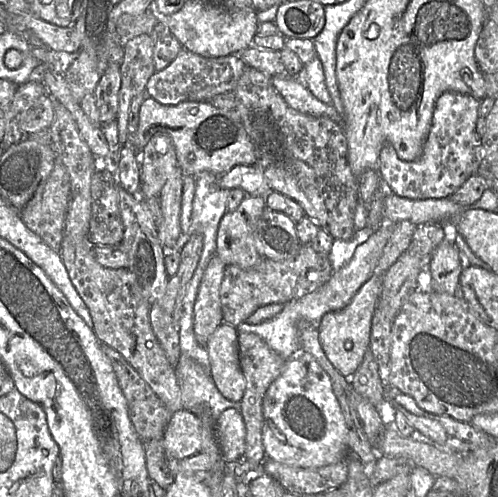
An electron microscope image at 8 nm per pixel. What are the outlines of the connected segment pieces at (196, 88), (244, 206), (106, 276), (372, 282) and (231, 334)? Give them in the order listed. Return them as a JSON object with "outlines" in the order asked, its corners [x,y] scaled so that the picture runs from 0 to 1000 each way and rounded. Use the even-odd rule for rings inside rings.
{"outlines":[[[[367,97],[333,137],[301,155],[293,189],[331,211],[355,211],[369,203],[420,205],[438,189],[468,185],[496,135],[478,109],[410,115]]],[[[496,390],[470,425],[456,423],[444,439],[432,513],[452,535],[496,541],[528,521],[514,503],[508,467],[532,416],[530,396]]],[[[131,479],[120,509],[145,571],[181,626],[195,680],[239,708],[345,831],[365,823],[351,740],[339,730],[301,656],[303,608],[287,594],[255,539],[203,535],[189,521],[185,501],[187,493],[175,479],[159,489]]],[[[751,549],[721,579],[697,616],[683,624],[657,628],[643,644],[639,670],[647,702],[673,742],[699,763],[715,748],[733,708],[743,698],[747,640],[767,586],[769,553]]],[[[442,652],[420,678],[414,702],[434,779],[456,803],[484,809],[494,767],[482,734],[474,658]]]]}

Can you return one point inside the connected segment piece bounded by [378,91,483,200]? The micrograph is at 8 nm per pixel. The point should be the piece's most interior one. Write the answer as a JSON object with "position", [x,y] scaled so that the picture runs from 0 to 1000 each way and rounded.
{"position":[906,308]}

